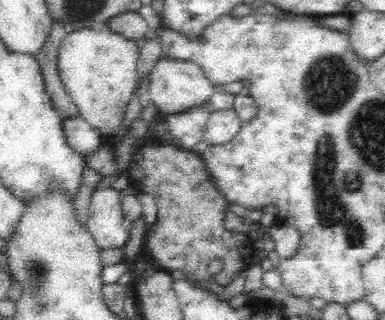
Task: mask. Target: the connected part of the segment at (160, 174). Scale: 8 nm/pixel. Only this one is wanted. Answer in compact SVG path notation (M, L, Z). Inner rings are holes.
M163 140L148 142L147 150L134 151L126 171L129 171L129 185L141 193L153 195L158 205L158 219L149 225L143 246L143 252L150 258L152 265L170 273L180 270L199 281L214 281L219 285L227 286L239 272L252 264L254 245L252 249L238 249L237 247L244 245L243 234L232 232L227 227L224 229L224 215L228 209L228 200L215 186L202 156L197 152L186 151L174 143ZM216 257L224 261L224 269L212 275L208 273L208 265Z

